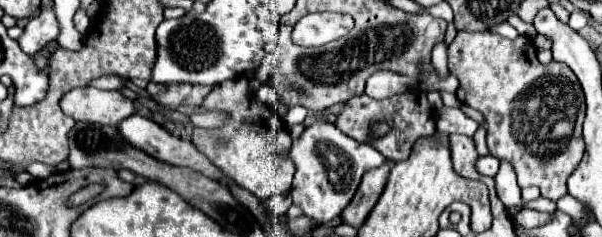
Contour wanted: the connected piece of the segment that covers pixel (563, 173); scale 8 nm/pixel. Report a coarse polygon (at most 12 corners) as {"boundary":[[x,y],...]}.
{"boundary":[[459,31],[449,71],[489,153],[559,201],[585,151],[573,71]]}

